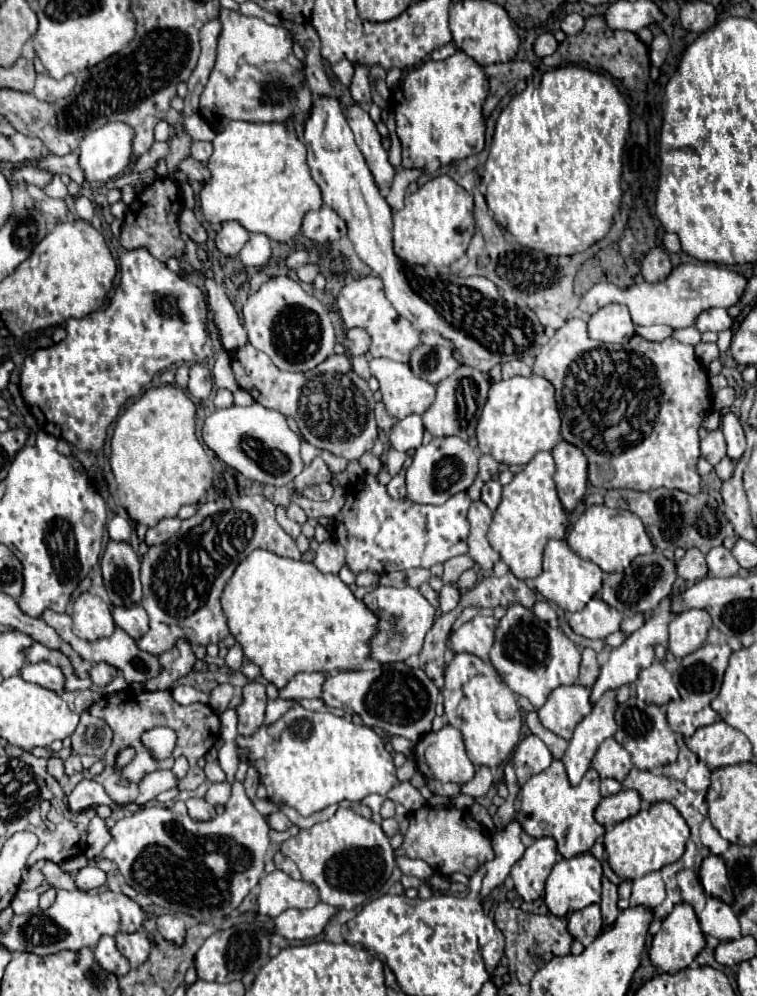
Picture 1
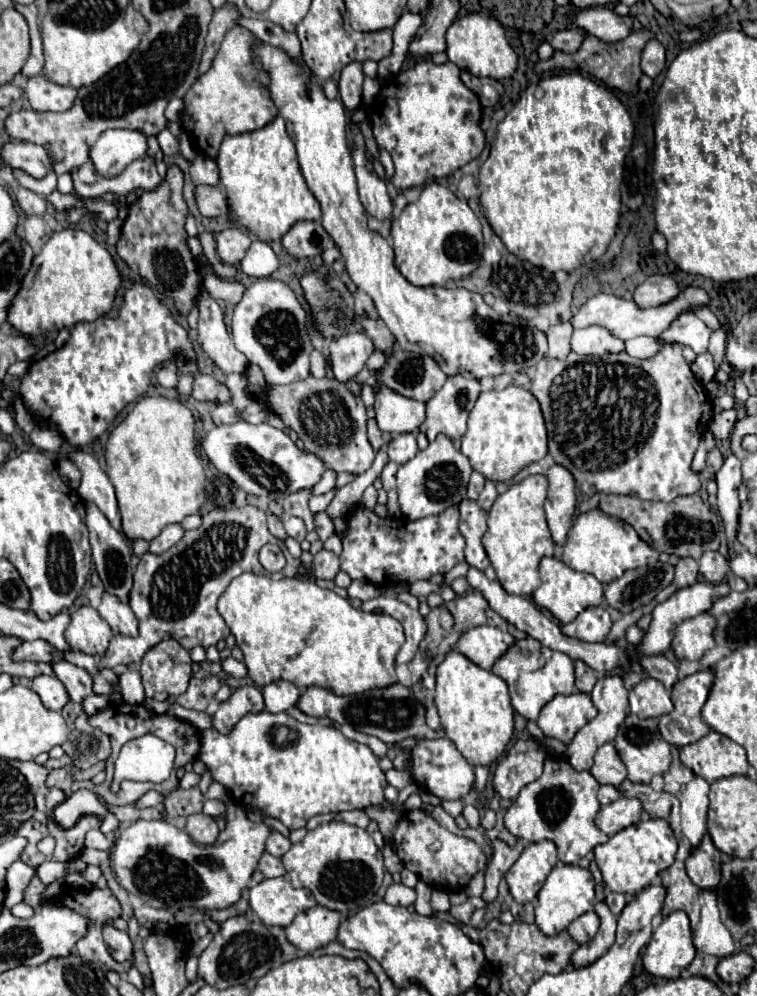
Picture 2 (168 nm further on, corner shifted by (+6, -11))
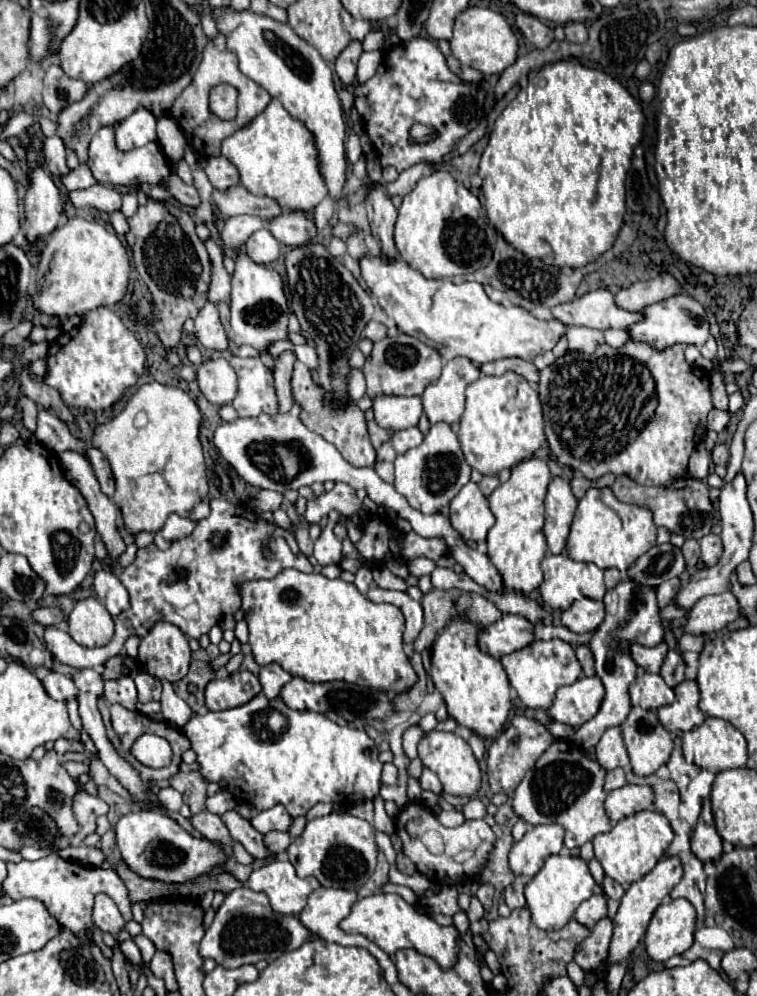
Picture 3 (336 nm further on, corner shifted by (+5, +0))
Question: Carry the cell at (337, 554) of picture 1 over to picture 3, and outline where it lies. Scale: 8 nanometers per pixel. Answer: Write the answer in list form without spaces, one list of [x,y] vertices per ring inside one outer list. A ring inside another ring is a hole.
[[[323,529],[321,537],[315,541],[315,549],[313,549],[313,557],[317,559],[319,565],[337,565],[341,561],[341,541],[335,537],[333,529]]]

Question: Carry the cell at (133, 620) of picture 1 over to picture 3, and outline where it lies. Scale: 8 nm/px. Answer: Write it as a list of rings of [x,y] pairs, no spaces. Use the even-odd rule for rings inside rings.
[[[99,569],[93,577],[93,591],[105,603],[107,611],[117,617],[129,607],[129,593],[119,581],[119,577],[109,569]]]

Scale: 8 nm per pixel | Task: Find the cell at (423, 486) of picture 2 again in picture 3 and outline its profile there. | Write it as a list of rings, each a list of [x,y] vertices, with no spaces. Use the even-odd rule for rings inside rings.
[[[447,423],[431,425],[425,441],[419,447],[409,449],[407,453],[395,459],[395,489],[409,501],[409,505],[421,513],[443,511],[459,489],[469,481],[471,467],[467,465],[457,435]]]

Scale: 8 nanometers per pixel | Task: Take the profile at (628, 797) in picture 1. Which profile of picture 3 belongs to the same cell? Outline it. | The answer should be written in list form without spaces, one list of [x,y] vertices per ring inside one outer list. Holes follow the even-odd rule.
[[[625,785],[607,795],[605,811],[611,819],[611,823],[617,823],[619,819],[651,809],[653,807],[653,789],[647,785]]]

